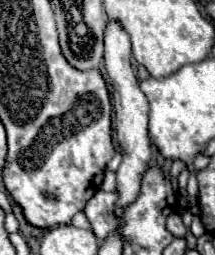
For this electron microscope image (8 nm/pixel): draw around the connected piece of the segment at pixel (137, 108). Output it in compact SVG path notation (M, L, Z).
M107 19L105 25L105 71L107 71L107 83L113 99L113 109L115 109L115 133L117 141L121 147L123 161L117 169L117 203L115 203L115 217L119 223L123 223L123 209L129 207L139 195L141 189L141 179L145 171L149 169L149 159L151 159L151 141L147 135L147 123L149 123L149 103L139 89L139 79L131 67L131 41L127 31L117 23L115 19Z

